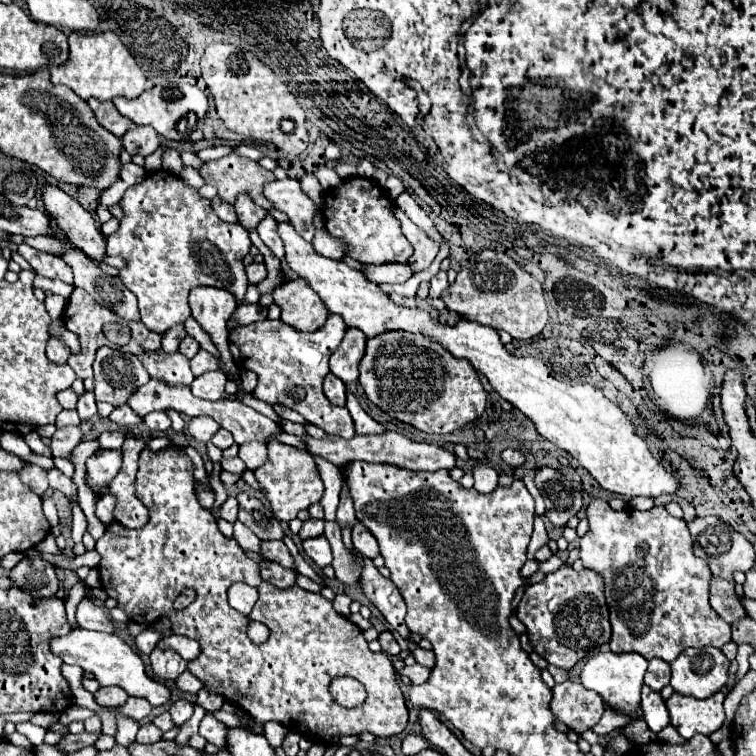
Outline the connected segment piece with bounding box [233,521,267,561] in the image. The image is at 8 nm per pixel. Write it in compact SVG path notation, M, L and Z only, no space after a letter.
M235 521L235 539L237 543L241 545L241 549L247 549L247 551L253 551L259 555L259 561L267 561L263 555L261 555L261 541L241 523L241 521Z

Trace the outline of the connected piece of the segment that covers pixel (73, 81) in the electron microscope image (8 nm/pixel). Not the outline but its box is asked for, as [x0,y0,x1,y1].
[49,31,147,101]

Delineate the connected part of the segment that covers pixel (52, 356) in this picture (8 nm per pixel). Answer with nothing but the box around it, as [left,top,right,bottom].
[47,337,71,363]

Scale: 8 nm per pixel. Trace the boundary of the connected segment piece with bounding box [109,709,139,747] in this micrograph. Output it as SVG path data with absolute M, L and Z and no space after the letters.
M109 709L115 719L117 719L117 735L115 735L115 741L123 747L129 747L131 743L135 743L135 735L137 735L137 729L139 729L139 723L129 719L129 717L123 717L119 713L115 713L115 709Z

